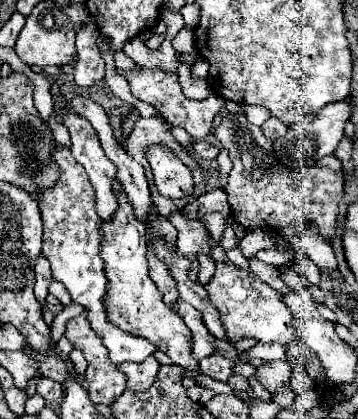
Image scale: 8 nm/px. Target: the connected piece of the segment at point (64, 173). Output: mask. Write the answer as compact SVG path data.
M55 144L55 150L51 154L51 160L59 166L59 180L49 186L41 188L37 196L39 212L43 218L43 256L51 264L53 278L59 280L71 294L73 302L85 306L89 310L89 322L91 328L101 336L103 344L109 350L109 360L113 364L123 364L123 362L143 362L147 356L151 356L157 348L139 336L125 334L117 326L113 326L107 320L105 308L103 308L103 296L105 296L105 274L103 274L103 260L99 256L99 230L97 222L99 216L95 212L95 192L85 176L85 170L81 164L71 156L71 150L67 150L61 144Z

